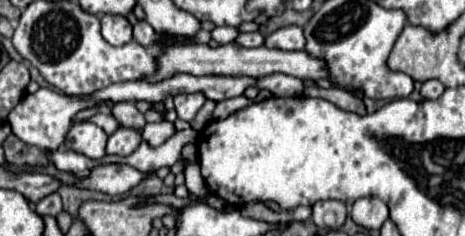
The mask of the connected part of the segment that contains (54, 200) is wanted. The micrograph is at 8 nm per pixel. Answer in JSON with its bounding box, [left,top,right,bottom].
[36,192,62,216]

